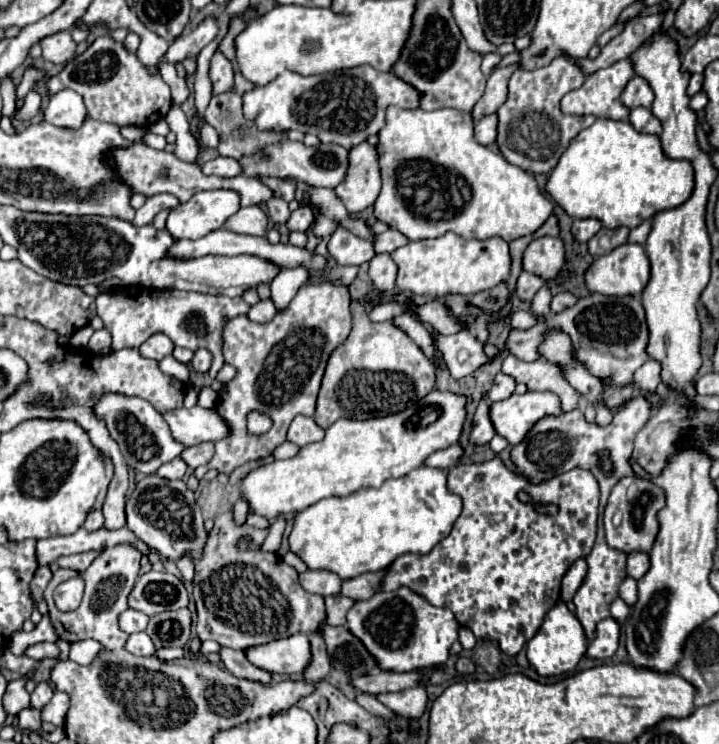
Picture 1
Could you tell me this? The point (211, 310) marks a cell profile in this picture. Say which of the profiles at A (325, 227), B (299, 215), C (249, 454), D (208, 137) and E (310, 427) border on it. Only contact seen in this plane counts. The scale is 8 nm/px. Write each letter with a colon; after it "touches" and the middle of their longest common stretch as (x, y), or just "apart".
A: apart
B: apart
C: touches (222, 333)
D: apart
E: apart

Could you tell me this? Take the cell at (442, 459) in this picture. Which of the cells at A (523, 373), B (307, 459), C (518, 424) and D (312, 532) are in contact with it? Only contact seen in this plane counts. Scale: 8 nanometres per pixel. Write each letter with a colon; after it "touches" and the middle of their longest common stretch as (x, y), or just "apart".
A: apart
B: touches (437, 450)
C: apart
D: touches (435, 467)

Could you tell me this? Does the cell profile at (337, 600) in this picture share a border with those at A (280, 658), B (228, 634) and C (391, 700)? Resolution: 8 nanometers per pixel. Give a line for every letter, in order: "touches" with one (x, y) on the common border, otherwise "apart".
A: apart
B: touches (324, 607)
C: apart

